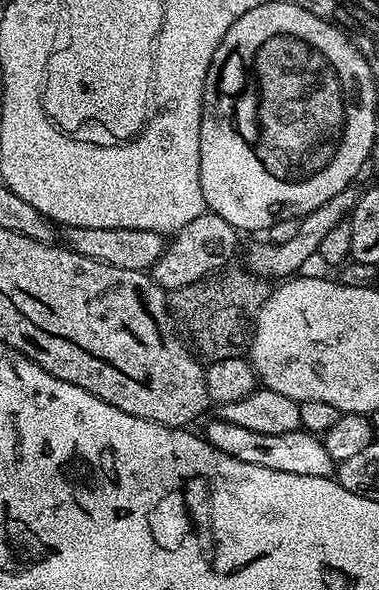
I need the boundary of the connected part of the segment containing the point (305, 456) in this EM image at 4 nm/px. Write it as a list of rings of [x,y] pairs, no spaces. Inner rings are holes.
[[[214,418],[203,429],[203,435],[207,443],[215,446],[215,450],[223,450],[223,454],[231,454],[231,458],[239,458],[239,462],[267,466],[267,470],[283,470],[283,474],[311,474],[311,478],[333,476],[335,472],[335,461],[331,454],[327,454],[324,439],[304,430],[291,434],[255,434],[255,430],[246,430],[243,426]]]

